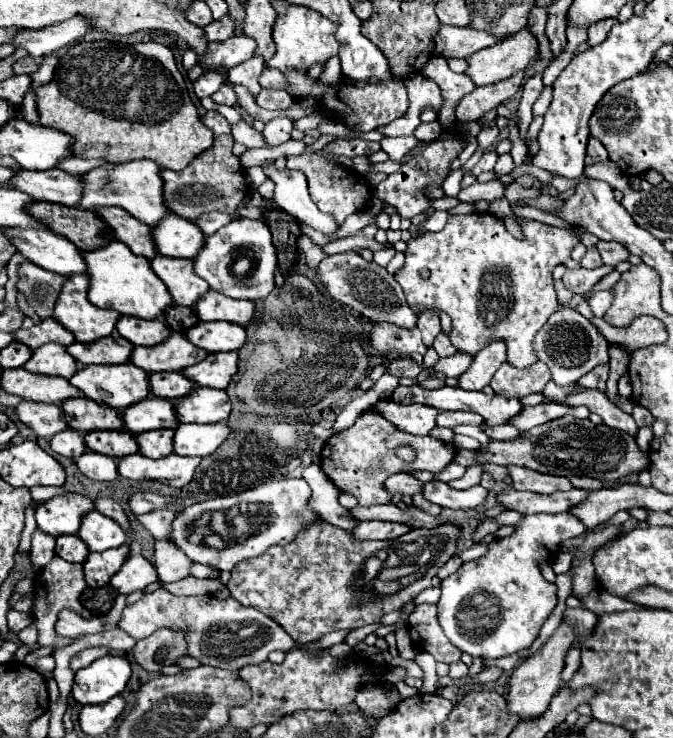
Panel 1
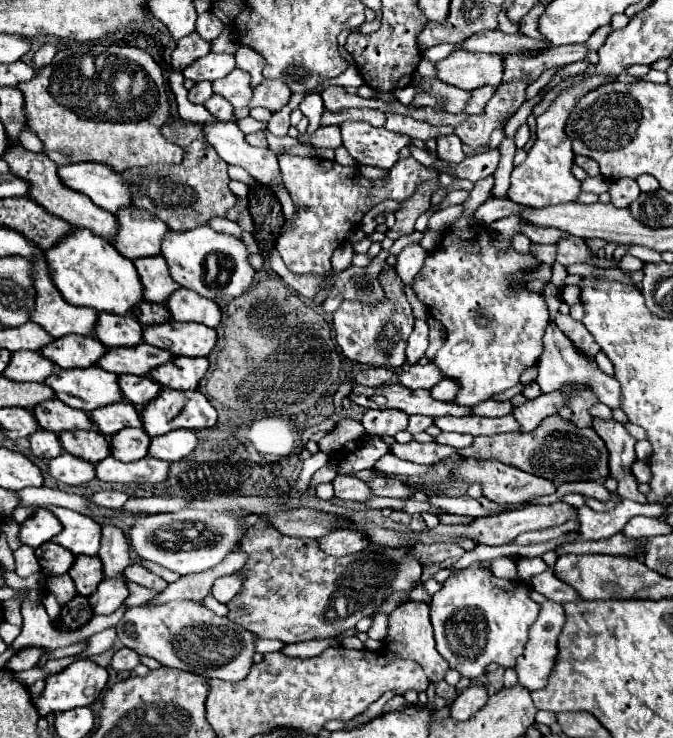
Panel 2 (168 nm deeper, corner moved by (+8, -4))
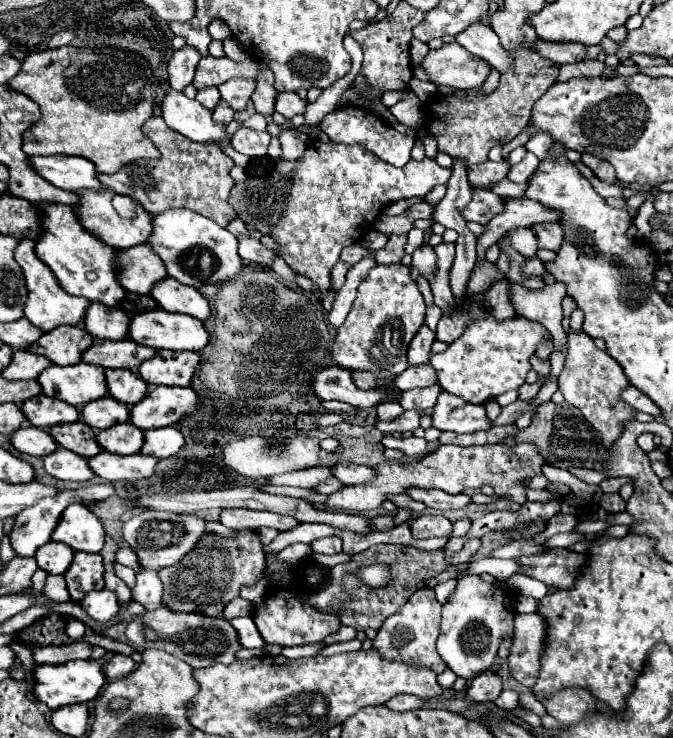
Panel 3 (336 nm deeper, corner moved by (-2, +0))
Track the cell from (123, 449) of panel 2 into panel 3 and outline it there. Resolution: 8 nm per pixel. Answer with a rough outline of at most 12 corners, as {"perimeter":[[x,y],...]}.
{"perimeter":[[132,422],[114,424],[96,434],[114,454],[138,454],[144,432]]}

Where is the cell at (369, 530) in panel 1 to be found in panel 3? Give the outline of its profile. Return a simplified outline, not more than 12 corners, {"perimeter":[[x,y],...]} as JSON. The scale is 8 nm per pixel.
{"perimeter":[[340,536],[314,540],[310,546],[320,554],[342,552]]}

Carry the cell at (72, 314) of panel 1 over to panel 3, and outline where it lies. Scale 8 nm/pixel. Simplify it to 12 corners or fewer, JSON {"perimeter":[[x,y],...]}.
{"perimeter":[[22,240],[16,262],[28,286],[24,316],[44,332],[78,326],[90,300],[62,290],[36,256]]}

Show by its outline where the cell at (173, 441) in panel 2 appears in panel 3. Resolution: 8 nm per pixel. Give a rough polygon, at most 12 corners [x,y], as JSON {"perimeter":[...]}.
{"perimeter":[[176,426],[146,430],[140,452],[162,460],[184,446]]}

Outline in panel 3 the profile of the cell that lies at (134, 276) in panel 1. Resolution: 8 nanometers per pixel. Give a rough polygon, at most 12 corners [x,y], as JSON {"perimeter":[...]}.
{"perimeter":[[42,204],[38,258],[72,296],[118,306],[118,250]]}

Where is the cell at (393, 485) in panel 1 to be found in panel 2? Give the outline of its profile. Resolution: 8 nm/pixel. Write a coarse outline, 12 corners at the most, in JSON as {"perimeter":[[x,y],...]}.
{"perimeter":[[336,476],[334,496],[368,500],[366,484],[352,476]]}

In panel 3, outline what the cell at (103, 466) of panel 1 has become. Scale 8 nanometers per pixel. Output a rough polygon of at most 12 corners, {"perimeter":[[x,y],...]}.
{"perimeter":[[58,448],[44,468],[58,480],[94,478],[88,458]]}

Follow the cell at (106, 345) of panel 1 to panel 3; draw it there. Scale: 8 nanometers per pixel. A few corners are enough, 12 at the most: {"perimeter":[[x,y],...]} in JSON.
{"perimeter":[[80,326],[44,332],[30,350],[72,366],[94,338]]}

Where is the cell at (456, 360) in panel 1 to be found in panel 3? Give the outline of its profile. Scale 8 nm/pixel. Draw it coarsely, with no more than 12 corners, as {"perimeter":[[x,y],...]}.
{"perimeter":[[430,364],[406,368],[394,382],[398,390],[438,382]]}

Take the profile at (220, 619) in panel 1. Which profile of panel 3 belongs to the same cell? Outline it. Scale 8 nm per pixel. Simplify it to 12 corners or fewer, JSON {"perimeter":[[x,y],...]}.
{"perimeter":[[164,606],[132,618],[134,646],[192,668],[228,666],[242,650],[222,616]]}

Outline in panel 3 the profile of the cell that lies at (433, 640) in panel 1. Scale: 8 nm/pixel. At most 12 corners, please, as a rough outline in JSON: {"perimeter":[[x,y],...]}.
{"perimeter":[[432,588],[412,598],[374,638],[386,660],[446,664],[436,652],[440,610]]}

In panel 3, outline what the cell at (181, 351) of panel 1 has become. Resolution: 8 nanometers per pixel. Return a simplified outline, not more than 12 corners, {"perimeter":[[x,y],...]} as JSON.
{"perimeter":[[134,340],[96,342],[82,354],[88,364],[138,370],[156,356]]}

